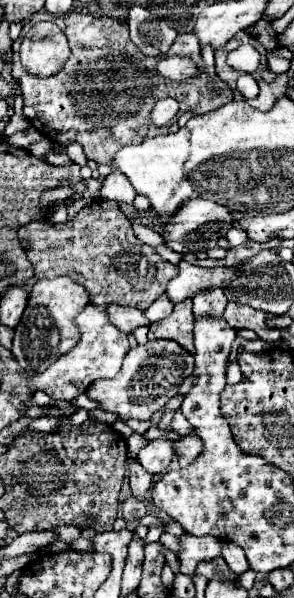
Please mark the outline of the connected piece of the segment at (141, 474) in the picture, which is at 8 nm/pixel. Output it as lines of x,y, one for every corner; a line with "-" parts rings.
138,462
128,464
128,480
134,496
142,496
152,488
152,476

